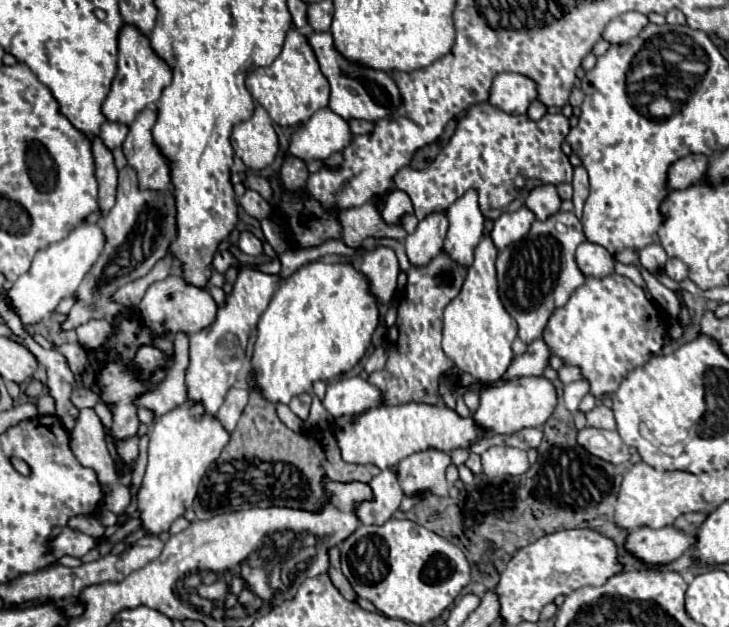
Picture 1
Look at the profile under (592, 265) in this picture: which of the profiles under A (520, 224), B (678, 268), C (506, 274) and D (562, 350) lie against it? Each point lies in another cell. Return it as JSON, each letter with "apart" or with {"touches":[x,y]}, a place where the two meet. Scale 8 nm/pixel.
{"A":"apart","B":"apart","C":{"touches":[576,262]},"D":{"touches":[600,277]}}

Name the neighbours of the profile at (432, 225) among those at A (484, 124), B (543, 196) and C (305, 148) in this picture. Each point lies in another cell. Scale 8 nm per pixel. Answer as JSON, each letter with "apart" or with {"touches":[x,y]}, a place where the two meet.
{"A":{"touches":[432,213]},"B":"apart","C":"apart"}

